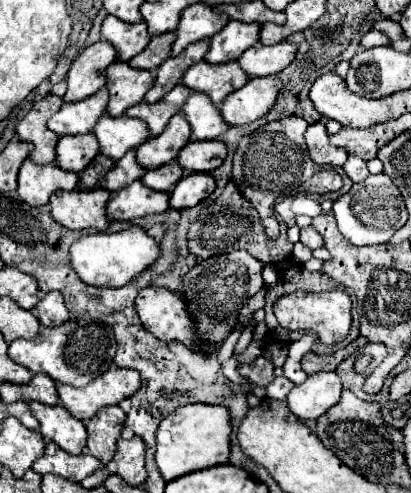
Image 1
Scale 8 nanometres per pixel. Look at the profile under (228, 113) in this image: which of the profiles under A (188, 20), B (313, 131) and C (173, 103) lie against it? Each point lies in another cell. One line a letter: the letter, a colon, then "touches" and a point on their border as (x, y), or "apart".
A: apart
B: apart
C: apart

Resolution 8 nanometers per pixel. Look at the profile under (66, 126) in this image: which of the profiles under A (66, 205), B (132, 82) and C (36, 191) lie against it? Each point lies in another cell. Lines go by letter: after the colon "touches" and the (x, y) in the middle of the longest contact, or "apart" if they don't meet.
A: apart
B: touches (108, 98)
C: apart

